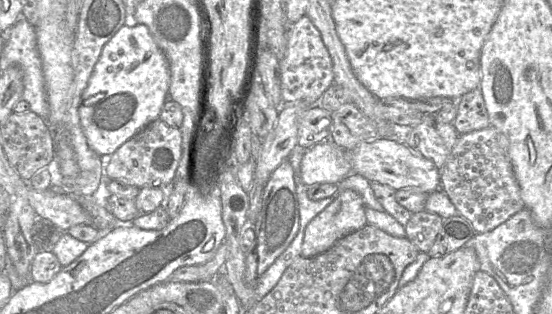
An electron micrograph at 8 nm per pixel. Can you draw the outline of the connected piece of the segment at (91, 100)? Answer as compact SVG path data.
M144 24L123 25L103 46L81 96L79 117L89 147L103 160L159 118L170 85L165 54Z

